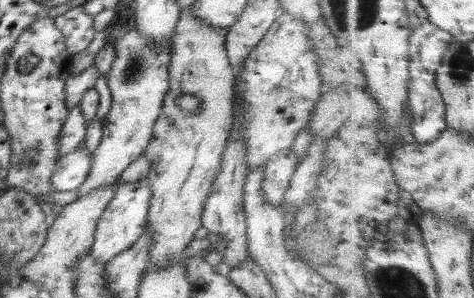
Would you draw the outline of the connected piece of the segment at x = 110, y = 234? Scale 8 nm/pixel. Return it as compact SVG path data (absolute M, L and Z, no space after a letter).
M147 178L121 184L109 200L103 215L97 220L92 255L96 261L107 263L110 259L129 249L146 231L151 190Z

